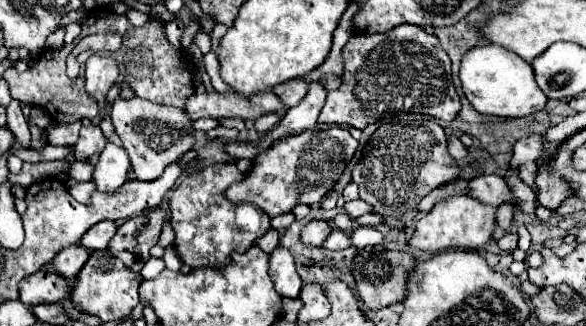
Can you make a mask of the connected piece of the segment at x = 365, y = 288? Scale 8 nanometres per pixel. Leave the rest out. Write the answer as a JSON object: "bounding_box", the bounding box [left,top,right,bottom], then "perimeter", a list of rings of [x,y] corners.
{"bounding_box":[352,248,414,310],"perimeter":[[[376,248],[372,252],[358,252],[356,258],[352,260],[352,276],[356,280],[356,290],[360,294],[360,300],[370,308],[370,310],[380,310],[386,308],[394,302],[402,302],[406,294],[406,276],[408,270],[412,270],[414,258],[408,252],[392,252],[384,248]]]}

